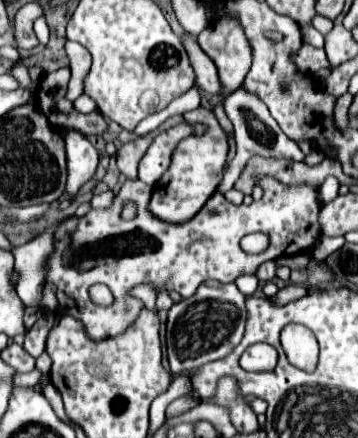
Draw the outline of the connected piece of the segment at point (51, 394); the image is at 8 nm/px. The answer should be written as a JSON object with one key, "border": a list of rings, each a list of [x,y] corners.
{"border":[[[47,384],[45,388],[43,388],[43,394],[45,394],[45,398],[51,402],[51,406],[53,406],[53,410],[55,410],[55,414],[61,418],[61,420],[65,420],[65,410],[63,410],[63,400],[61,400],[61,394],[55,390],[55,386],[53,384]]]}

